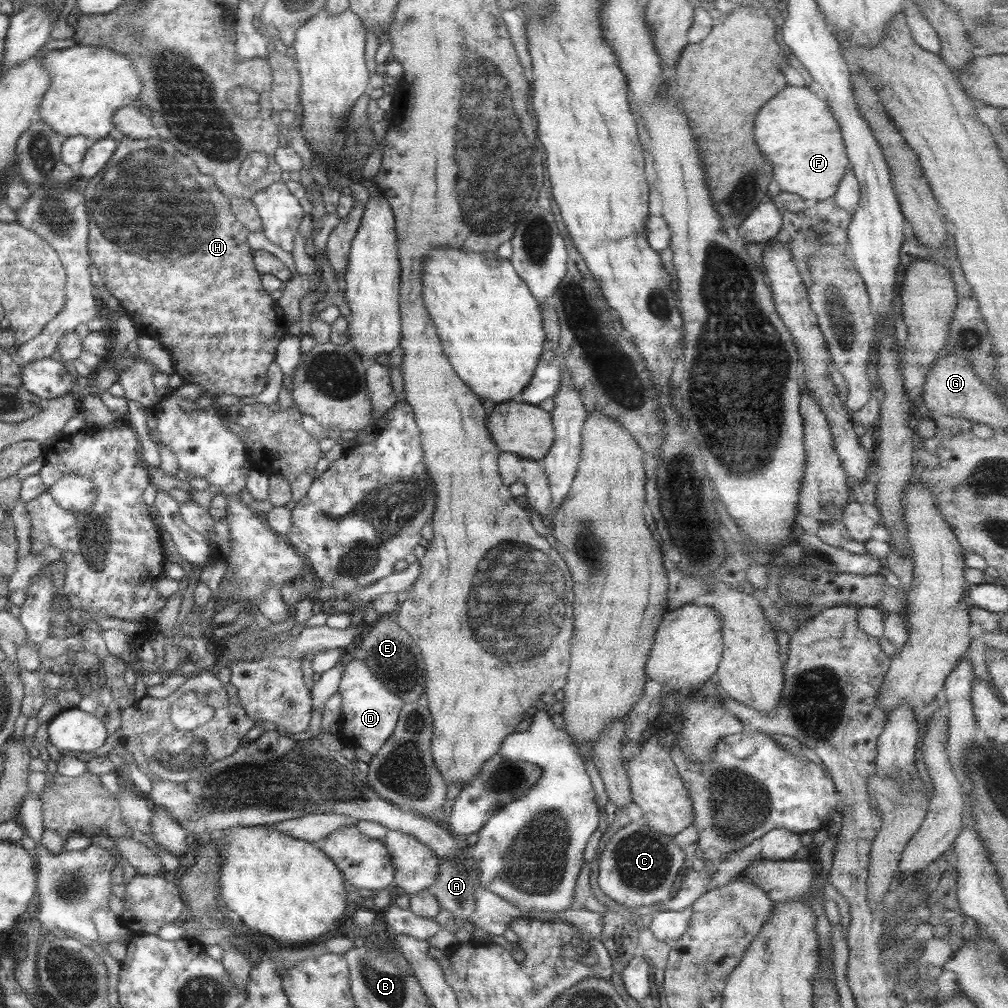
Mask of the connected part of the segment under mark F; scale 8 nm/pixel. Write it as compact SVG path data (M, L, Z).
M786 86L760 110L756 116L756 145L762 151L766 160L772 162L774 180L778 182L781 191L786 191L802 197L804 200L831 200L840 184L840 180L850 167L846 156L844 141L838 121L832 115L826 101L812 93L808 87Z

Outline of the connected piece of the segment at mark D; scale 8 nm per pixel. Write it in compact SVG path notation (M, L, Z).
M353 659L344 667L338 693L341 694L342 703L336 735L344 745L352 744L368 754L377 754L398 722L403 700L380 682L364 659Z

